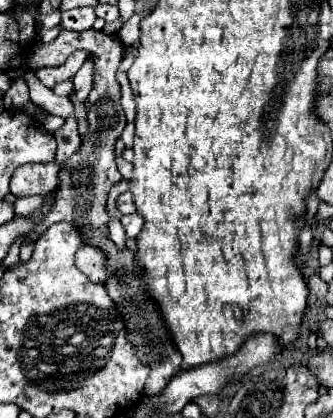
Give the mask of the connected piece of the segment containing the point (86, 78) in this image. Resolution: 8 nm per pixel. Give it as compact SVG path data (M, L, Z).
M87 57L85 63L83 63L83 67L73 77L75 89L69 95L69 99L73 101L73 105L83 105L85 99L89 97L89 91L93 89L93 71L95 71L95 57Z

